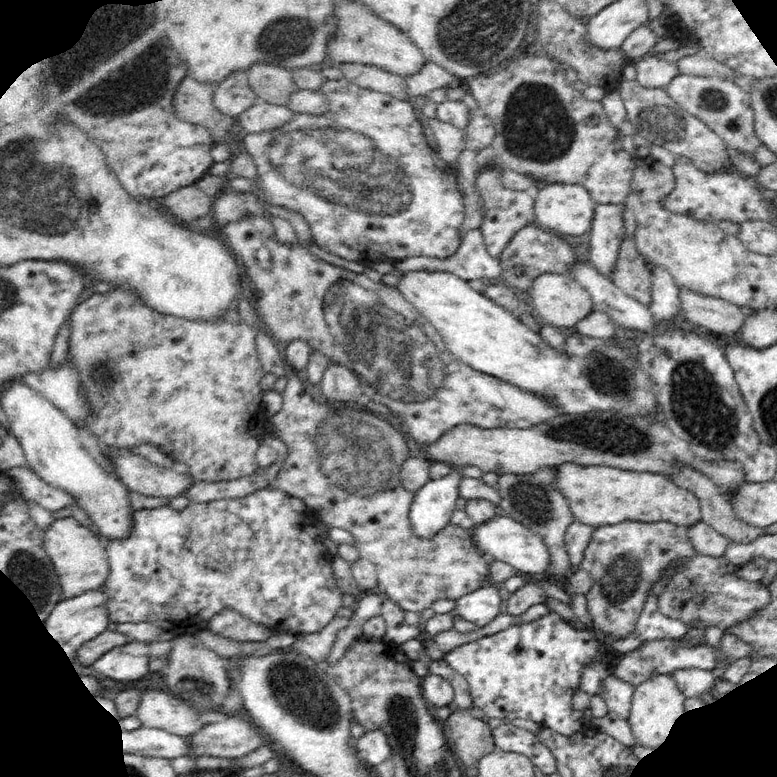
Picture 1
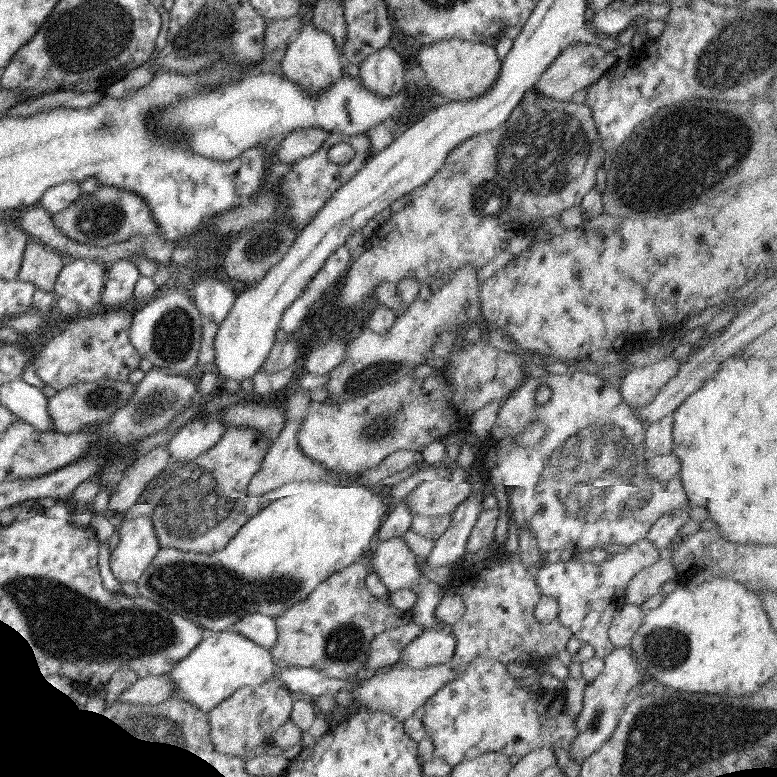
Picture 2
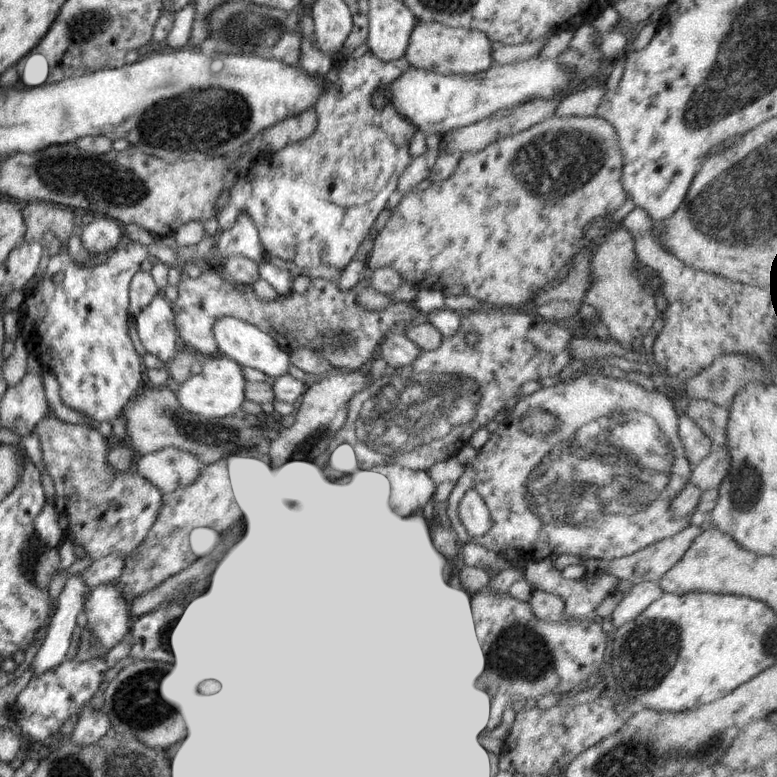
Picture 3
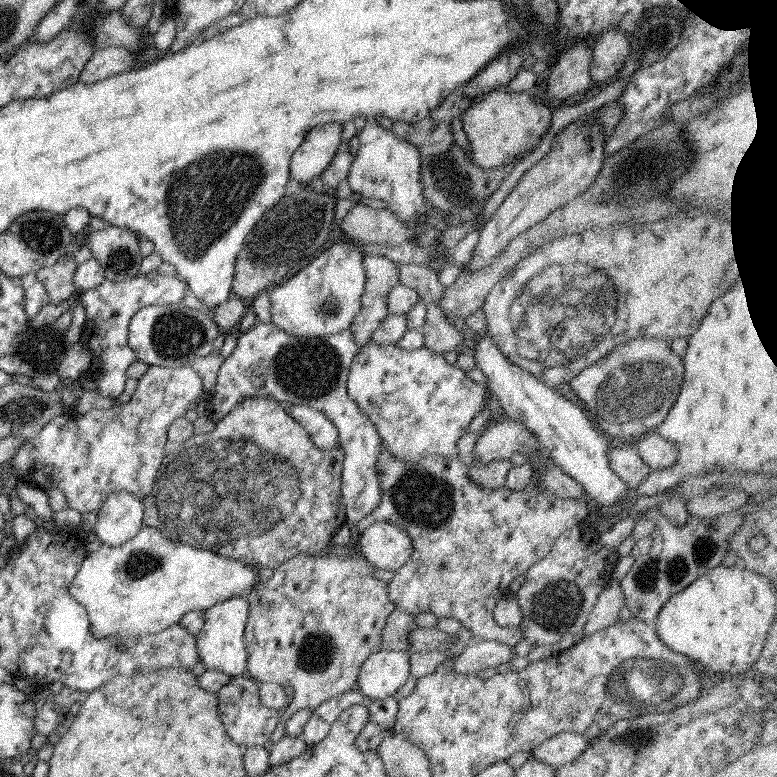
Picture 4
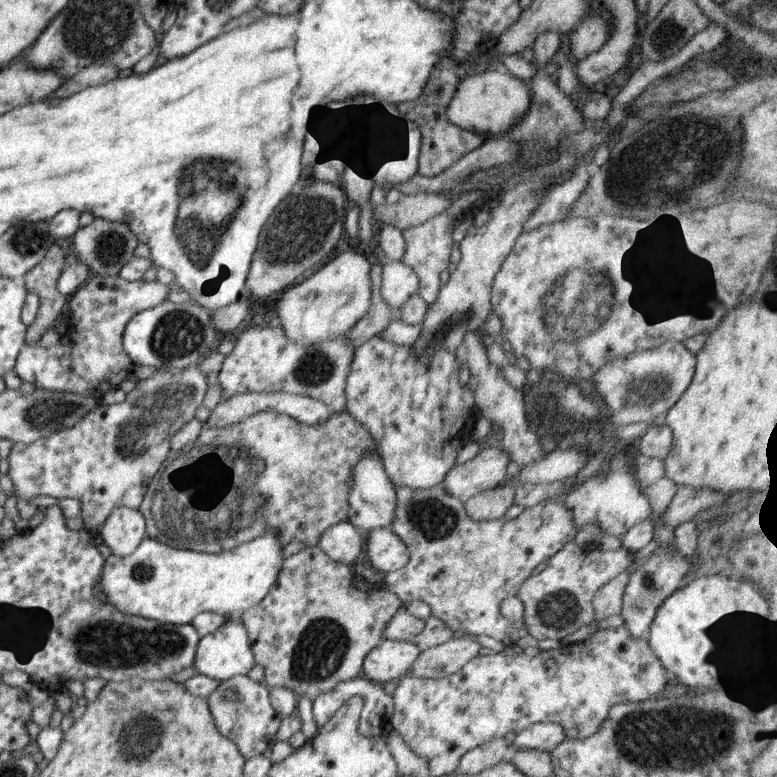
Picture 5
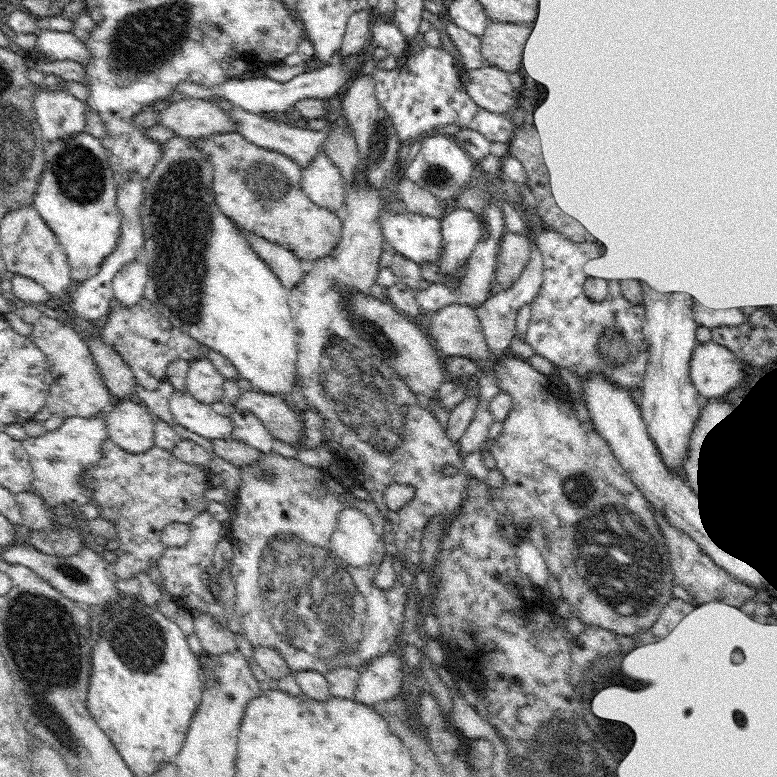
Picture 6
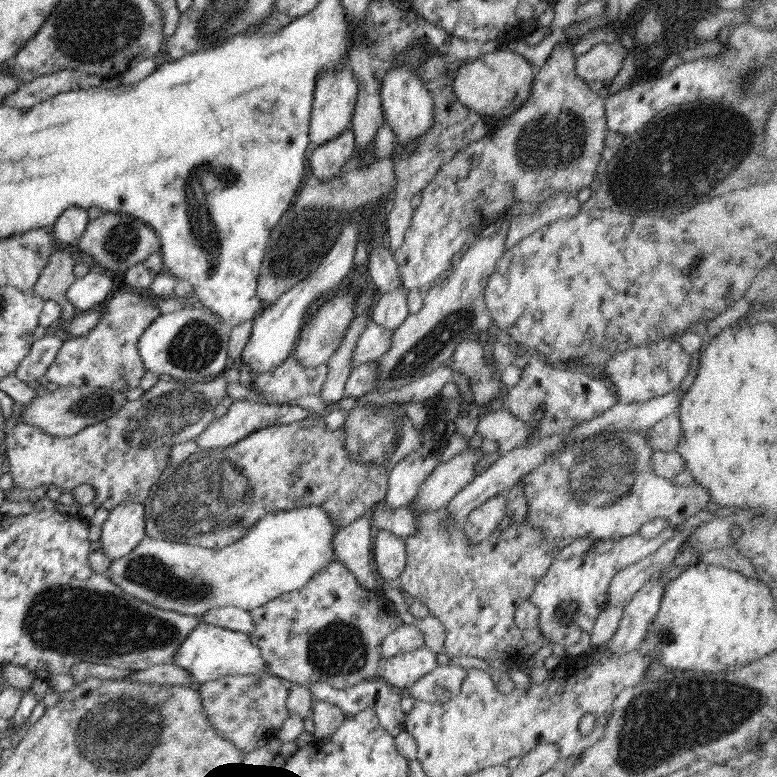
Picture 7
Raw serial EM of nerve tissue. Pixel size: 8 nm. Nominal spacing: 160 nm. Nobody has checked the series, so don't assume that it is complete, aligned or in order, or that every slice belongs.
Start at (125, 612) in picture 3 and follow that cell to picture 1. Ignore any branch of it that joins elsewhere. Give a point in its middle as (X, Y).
(762, 503)

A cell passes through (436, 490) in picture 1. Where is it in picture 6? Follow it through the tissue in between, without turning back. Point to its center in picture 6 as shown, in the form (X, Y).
(461, 230)

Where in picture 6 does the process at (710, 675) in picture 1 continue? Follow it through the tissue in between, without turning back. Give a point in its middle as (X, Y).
(325, 16)

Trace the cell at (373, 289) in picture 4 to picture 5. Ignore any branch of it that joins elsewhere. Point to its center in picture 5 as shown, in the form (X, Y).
(379, 317)

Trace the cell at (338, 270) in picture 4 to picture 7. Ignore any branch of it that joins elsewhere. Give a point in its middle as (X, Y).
(322, 337)

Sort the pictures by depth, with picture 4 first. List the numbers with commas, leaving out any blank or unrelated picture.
4, 5, 7, 2, 6, 3, 1

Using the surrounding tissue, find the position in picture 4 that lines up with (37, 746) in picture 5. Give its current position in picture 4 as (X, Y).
(31, 752)

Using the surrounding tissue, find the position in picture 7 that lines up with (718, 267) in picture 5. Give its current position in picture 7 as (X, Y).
(705, 263)

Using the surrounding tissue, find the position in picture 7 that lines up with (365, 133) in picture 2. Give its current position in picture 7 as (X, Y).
(387, 130)

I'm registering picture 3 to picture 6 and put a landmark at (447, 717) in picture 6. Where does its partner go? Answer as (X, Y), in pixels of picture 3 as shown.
(699, 322)

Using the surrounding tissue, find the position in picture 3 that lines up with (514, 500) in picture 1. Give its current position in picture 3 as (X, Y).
(242, 428)

